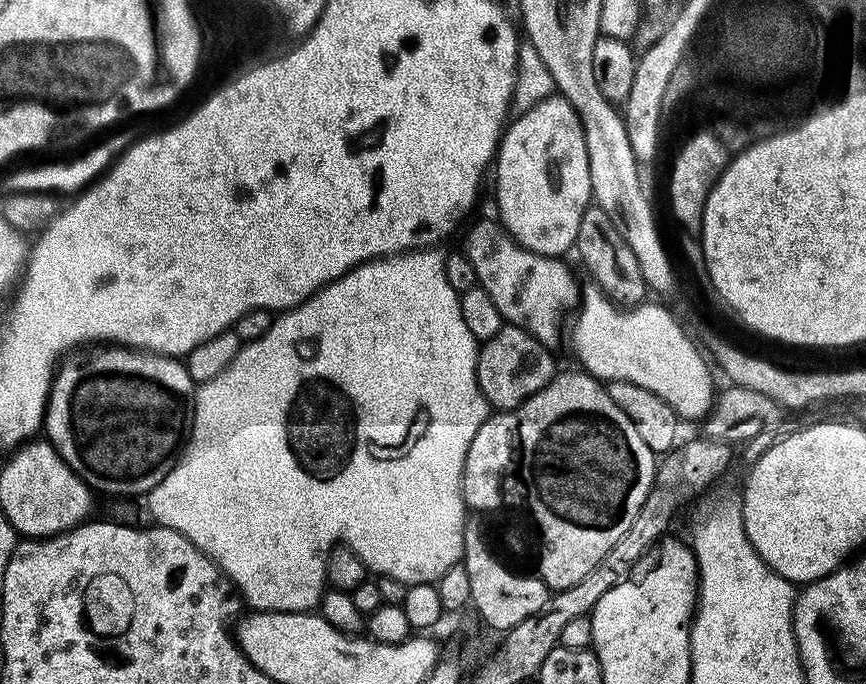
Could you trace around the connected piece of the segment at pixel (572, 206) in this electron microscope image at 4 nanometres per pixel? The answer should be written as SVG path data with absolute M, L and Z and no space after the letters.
M559 94L515 119L503 129L494 157L498 219L508 235L526 250L540 256L563 257L563 252L575 245L582 214L592 200L582 122L574 106Z

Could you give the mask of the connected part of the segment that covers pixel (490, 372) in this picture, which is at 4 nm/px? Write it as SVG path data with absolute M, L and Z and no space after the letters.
M513 324L501 327L494 338L479 347L477 353L476 377L489 405L497 411L508 411L547 386L556 375L552 355L544 344L520 327Z

